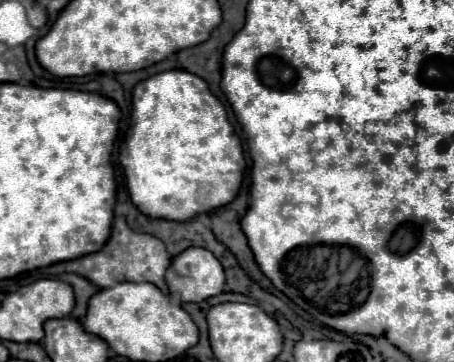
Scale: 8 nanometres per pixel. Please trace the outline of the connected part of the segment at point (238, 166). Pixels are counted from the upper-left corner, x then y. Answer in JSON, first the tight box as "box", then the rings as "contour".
{"box":[118,69,244,221],"contour":[[[172,69],[156,73],[140,83],[132,91],[132,121],[128,137],[118,155],[132,203],[150,217],[162,217],[172,221],[188,221],[198,213],[212,211],[230,203],[242,183],[244,155],[234,127],[228,123],[224,105],[210,93],[204,79],[184,69]]]}

